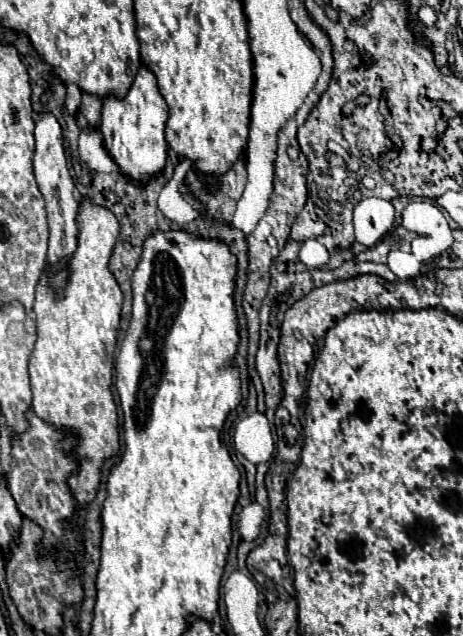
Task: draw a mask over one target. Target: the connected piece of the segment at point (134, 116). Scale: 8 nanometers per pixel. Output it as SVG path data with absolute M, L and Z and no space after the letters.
M141 64L135 80L123 98L113 94L105 96L101 110L101 134L107 152L125 176L131 180L141 180L141 176L153 176L163 170L167 162L167 140L165 124L169 118L169 108L165 98L157 88L155 74Z

